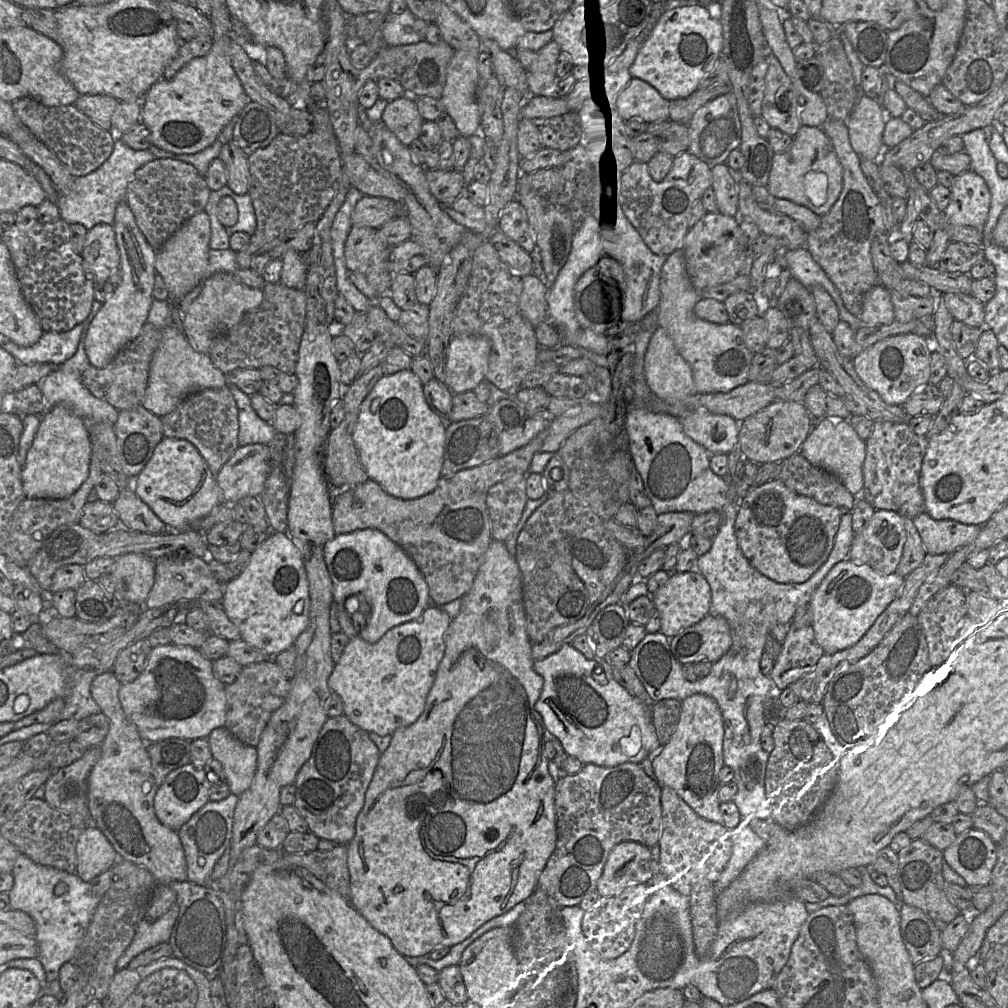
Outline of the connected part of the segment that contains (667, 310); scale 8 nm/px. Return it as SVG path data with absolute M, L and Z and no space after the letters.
M684 248L670 253L662 269L660 292L658 325L668 331L679 353L690 364L696 392L727 393L747 383L754 353L747 348L739 325L730 322L716 324L695 315L694 307L701 299L702 292L691 280Z

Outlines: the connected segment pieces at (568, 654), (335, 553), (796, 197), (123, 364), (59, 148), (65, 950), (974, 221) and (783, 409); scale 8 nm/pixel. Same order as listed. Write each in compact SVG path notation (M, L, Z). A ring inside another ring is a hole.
M565 644L557 652L535 660L533 668L543 678L535 710L542 716L550 737L559 739L569 756L576 757L584 765L603 767L615 767L627 762L641 764L646 758L657 756L663 745L658 739L650 708L630 695L613 678L612 664L608 659L587 659L571 644Z
M366 528L336 535L326 543L324 559L333 585L333 601L337 604L337 610L340 610L340 605L343 605L346 621L353 627L359 627L353 623L344 606L349 596L357 595L369 604L371 613L366 625L358 634L368 643L374 644L391 628L419 618L424 609L431 604L428 585L413 560L377 529Z
M801 126L794 136L791 146L785 152L774 154L772 169L766 187L771 195L805 206L819 216L823 216L830 211L842 191L843 168L829 137L822 127Z
M146 322L139 335L124 347L116 357L103 368L90 366L82 374L84 386L96 398L106 401L118 411L141 404L148 385L150 363L161 339L161 329Z
M23 97L11 104L19 122L60 160L73 177L86 176L97 170L113 151L115 141L111 132L96 126L74 105L48 107L33 97Z
M23 854L15 861L11 873L14 885L8 893L9 907L27 913L34 920L38 959L45 970L47 982L58 980L61 966L73 960L102 897L96 896L90 883L84 882L76 872L68 873L37 864ZM59 882L68 885L68 891L60 896L54 892Z
M973 170L954 177L951 200L943 211L947 222L982 228L988 219L991 193L986 181Z
M774 401L768 407L740 422L738 446L749 460L756 463L780 462L800 453L812 429L813 417L803 402Z

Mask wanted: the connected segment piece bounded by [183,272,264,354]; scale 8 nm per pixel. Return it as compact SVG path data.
M213 274L202 282L201 294L184 315L183 333L195 351L209 354L215 338L237 325L246 313L257 309L263 299L263 289L244 285L233 274Z

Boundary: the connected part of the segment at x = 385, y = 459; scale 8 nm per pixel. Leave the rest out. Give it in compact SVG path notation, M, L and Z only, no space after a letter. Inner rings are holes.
M411 369L384 375L363 401L353 433L354 444L368 479L378 483L386 493L400 499L415 499L432 492L441 477L446 425L428 405L423 384ZM373 402L378 403L377 411L371 410Z

